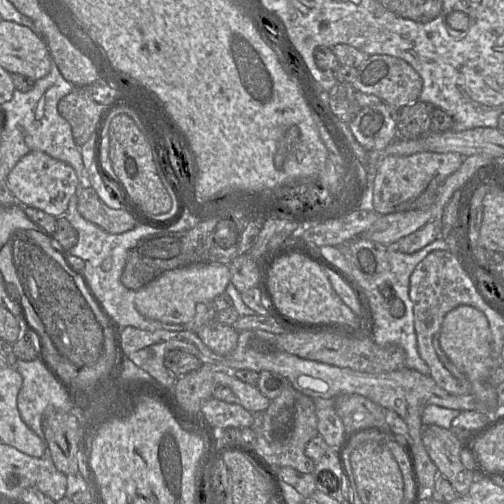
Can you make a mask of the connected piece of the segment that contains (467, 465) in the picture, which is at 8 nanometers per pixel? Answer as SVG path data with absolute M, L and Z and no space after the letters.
M423 425L423 444L436 465L439 475L444 476L458 495L465 495L479 474L467 443L460 441L450 429L437 425Z

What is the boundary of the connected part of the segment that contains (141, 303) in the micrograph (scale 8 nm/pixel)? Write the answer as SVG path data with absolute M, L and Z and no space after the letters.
M193 263L165 271L136 290L135 306L147 318L168 324L186 324L194 317L200 303L213 302L215 297L226 291L229 282L230 271L227 264Z

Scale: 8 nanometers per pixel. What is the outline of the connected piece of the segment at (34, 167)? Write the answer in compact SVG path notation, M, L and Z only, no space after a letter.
M41 151L23 156L7 175L6 181L19 204L42 210L56 218L64 216L79 184L78 176L69 164Z

